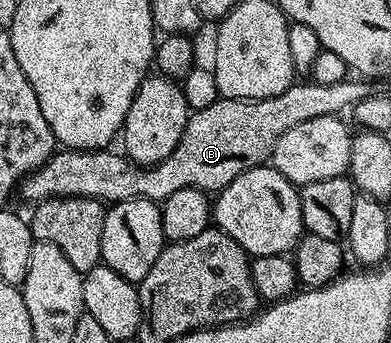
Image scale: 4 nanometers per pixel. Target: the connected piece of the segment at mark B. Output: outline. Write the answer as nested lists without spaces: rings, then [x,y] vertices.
[[[348,76],[340,84],[316,84],[312,80],[298,80],[290,85],[287,90],[280,92],[280,96],[272,96],[271,98],[261,98],[260,100],[252,100],[251,98],[224,98],[219,97],[218,101],[208,104],[208,108],[200,108],[193,111],[190,118],[186,121],[184,128],[184,136],[180,136],[180,144],[176,144],[176,148],[164,160],[160,160],[154,166],[137,166],[136,163],[130,161],[129,158],[123,156],[121,153],[110,154],[109,149],[104,150],[68,150],[65,148],[59,149],[57,152],[51,154],[50,159],[45,162],[38,170],[33,170],[27,178],[22,180],[20,187],[20,194],[30,201],[30,204],[37,204],[48,200],[49,198],[95,198],[96,201],[103,204],[113,204],[122,201],[132,200],[133,198],[147,198],[148,200],[161,204],[165,202],[168,196],[172,196],[172,192],[176,192],[180,188],[196,188],[203,192],[217,192],[223,190],[228,184],[232,184],[232,180],[236,180],[236,176],[240,176],[244,172],[248,172],[252,168],[261,166],[270,162],[270,154],[276,148],[276,140],[280,140],[280,136],[284,136],[284,132],[288,132],[288,128],[296,128],[296,124],[300,124],[304,120],[316,120],[316,116],[342,116],[345,115],[357,102],[370,97],[371,87],[365,86],[367,83],[353,82],[353,77]]]

